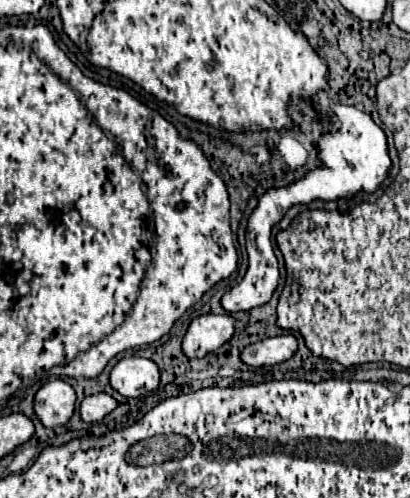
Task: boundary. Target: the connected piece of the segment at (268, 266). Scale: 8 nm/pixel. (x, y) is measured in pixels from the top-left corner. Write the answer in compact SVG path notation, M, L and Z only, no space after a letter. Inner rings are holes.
M332 104L330 110L338 118L336 130L324 132L316 138L316 150L318 150L318 166L306 172L304 178L282 186L282 188L270 188L258 198L258 206L248 218L246 226L246 250L248 250L248 270L242 278L240 284L236 284L232 290L228 290L222 296L222 308L228 314L234 312L248 312L256 306L266 304L276 286L278 286L278 260L272 252L272 226L282 220L284 212L294 206L294 204L306 204L316 198L322 200L336 200L336 198L346 198L364 188L364 192L374 192L380 182L386 178L392 162L388 156L388 146L386 146L386 134L374 124L374 120L354 108L354 106L344 106L344 104Z

